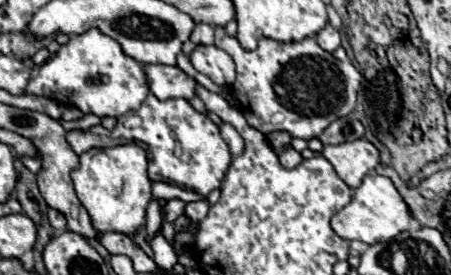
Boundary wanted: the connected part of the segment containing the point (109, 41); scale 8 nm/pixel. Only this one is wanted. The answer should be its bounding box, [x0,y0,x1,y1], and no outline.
[24,29,150,117]

